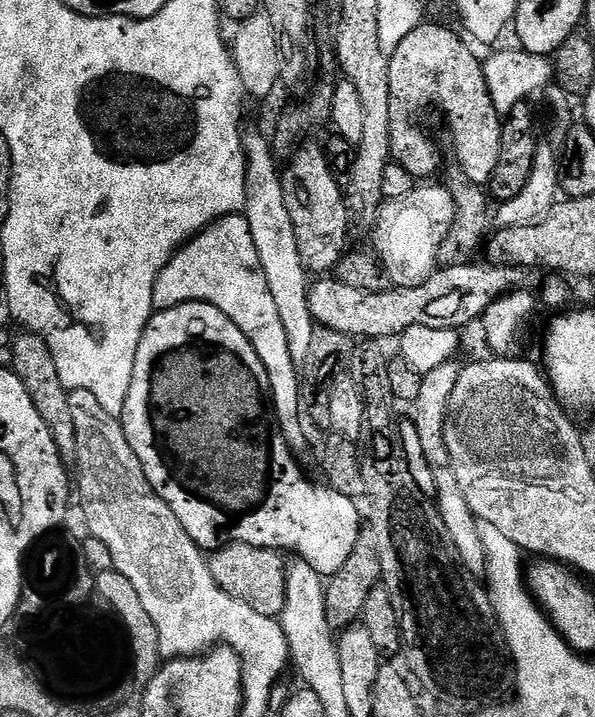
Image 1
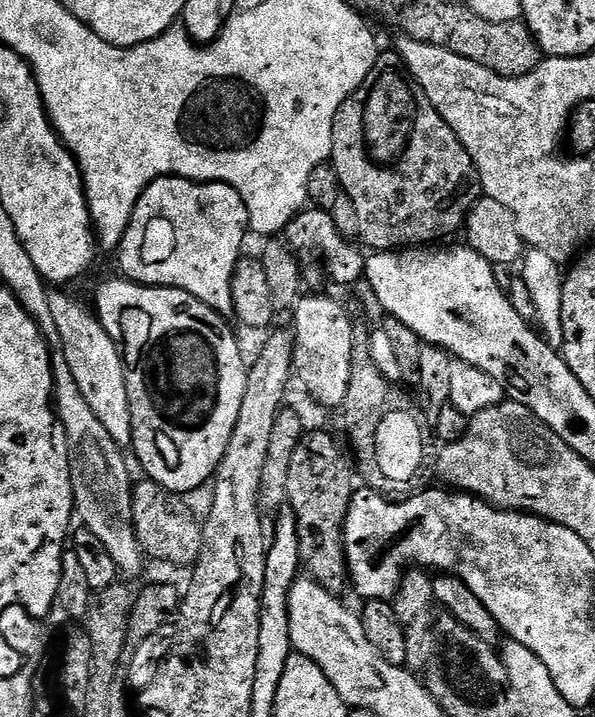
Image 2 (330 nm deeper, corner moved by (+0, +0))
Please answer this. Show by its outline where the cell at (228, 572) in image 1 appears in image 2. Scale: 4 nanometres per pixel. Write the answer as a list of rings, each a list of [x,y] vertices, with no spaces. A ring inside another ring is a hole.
[[[147,478],[141,479],[132,490],[132,521],[140,549],[145,557],[165,560],[168,564],[195,565],[200,551],[204,549],[204,529],[196,521],[192,508],[185,497],[178,492],[166,490]]]

